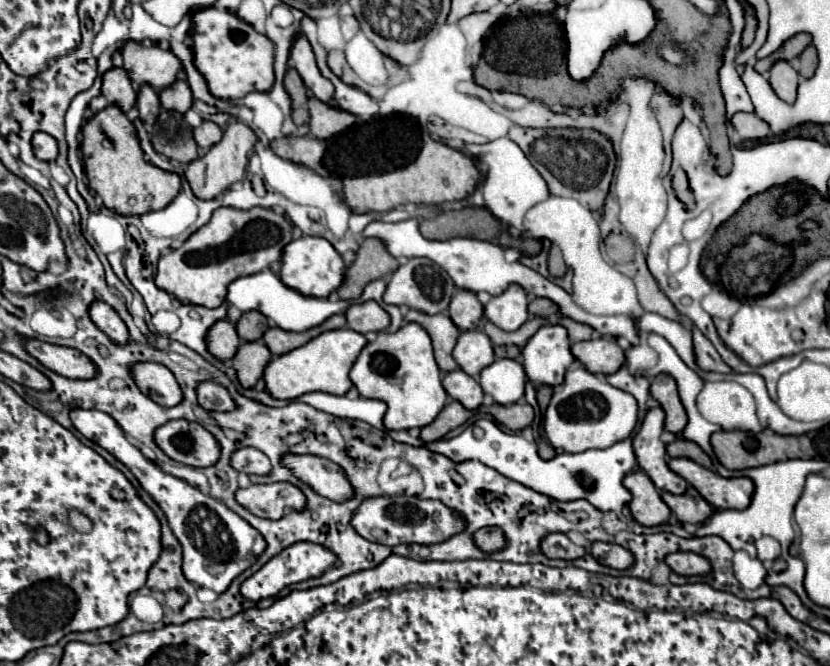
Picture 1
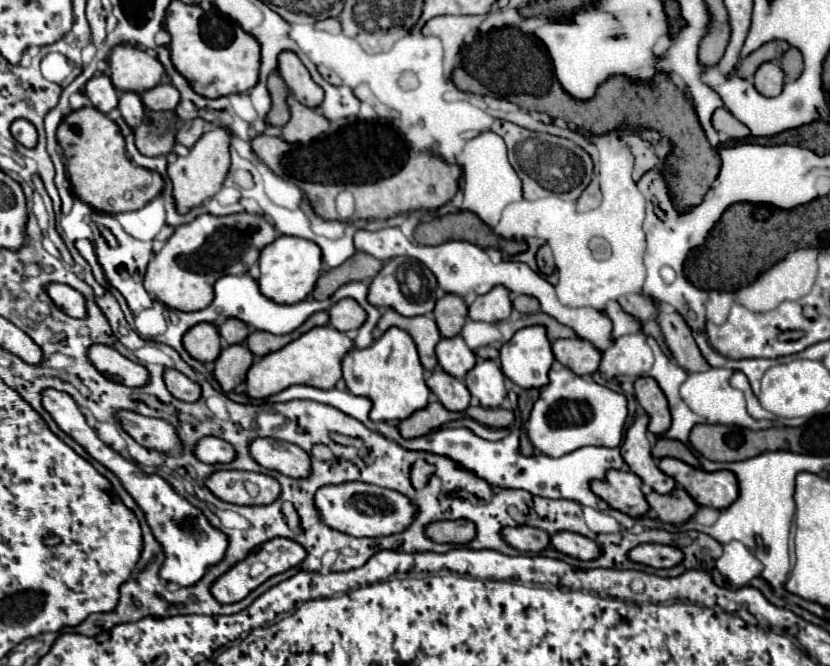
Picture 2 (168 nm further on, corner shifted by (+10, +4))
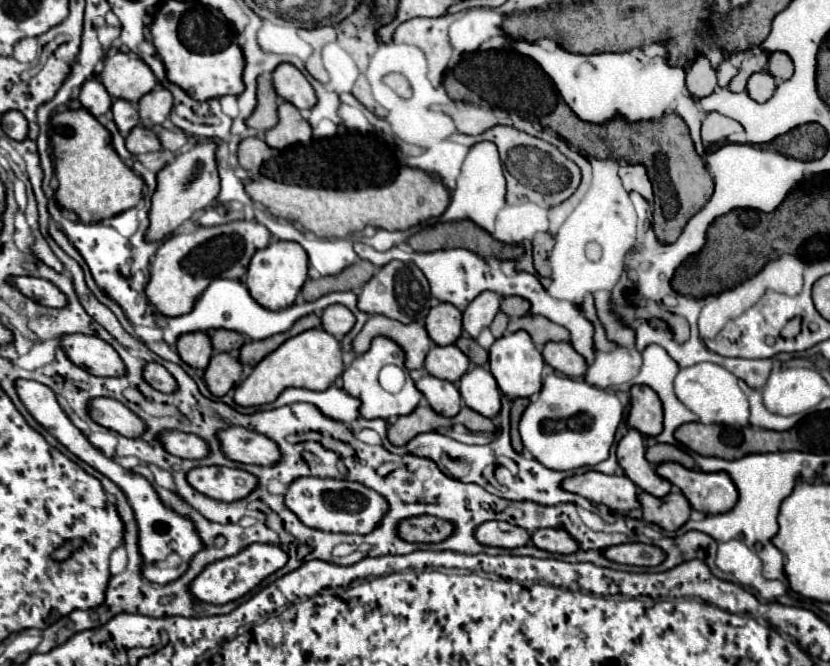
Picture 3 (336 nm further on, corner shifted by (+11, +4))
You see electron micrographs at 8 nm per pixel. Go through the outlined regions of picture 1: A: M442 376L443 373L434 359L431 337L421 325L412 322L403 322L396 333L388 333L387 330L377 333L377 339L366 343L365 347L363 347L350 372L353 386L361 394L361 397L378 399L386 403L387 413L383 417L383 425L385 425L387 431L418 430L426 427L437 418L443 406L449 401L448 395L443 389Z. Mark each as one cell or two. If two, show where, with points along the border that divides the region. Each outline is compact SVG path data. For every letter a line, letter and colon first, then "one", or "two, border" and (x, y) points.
A: one

